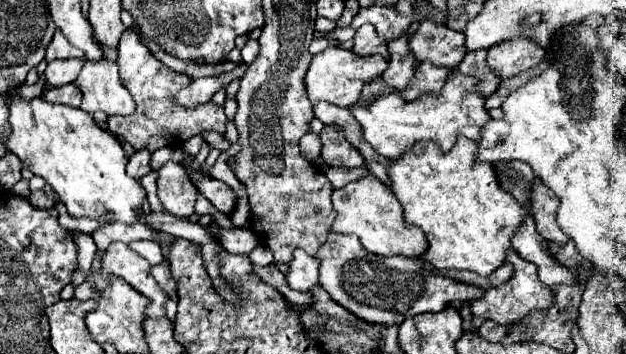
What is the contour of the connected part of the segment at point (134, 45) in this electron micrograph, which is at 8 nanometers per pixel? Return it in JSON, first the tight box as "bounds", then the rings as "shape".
{"bounds":[107,29,227,153],"shape":[[[127,29],[119,41],[119,79],[133,95],[133,99],[137,103],[137,111],[133,115],[125,115],[125,117],[121,117],[121,115],[111,117],[107,121],[107,129],[113,135],[127,141],[133,149],[139,149],[139,151],[147,149],[153,153],[169,143],[171,143],[171,147],[179,147],[173,143],[183,143],[189,137],[199,135],[203,129],[213,129],[217,133],[225,133],[227,117],[225,117],[225,111],[221,105],[207,103],[207,105],[197,105],[197,107],[185,109],[185,107],[177,107],[171,103],[171,95],[175,95],[183,87],[187,87],[193,79],[171,71],[159,59],[155,59],[133,29]]]}

